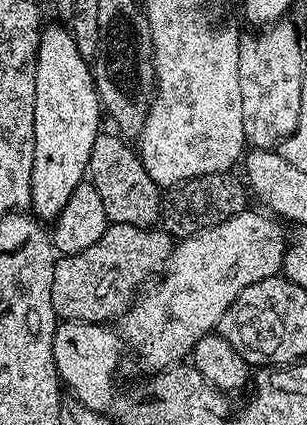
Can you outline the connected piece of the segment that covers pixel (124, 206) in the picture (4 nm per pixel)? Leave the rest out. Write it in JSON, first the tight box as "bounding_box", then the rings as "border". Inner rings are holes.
{"bounding_box":[87,132,161,228],"border":[[[101,132],[94,140],[94,148],[90,148],[87,181],[98,188],[109,223],[130,224],[134,228],[155,227],[160,221],[161,187],[150,180],[150,172],[146,172],[139,153],[133,147],[131,150],[119,133],[111,133]]]}

